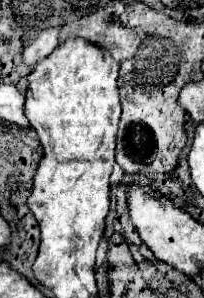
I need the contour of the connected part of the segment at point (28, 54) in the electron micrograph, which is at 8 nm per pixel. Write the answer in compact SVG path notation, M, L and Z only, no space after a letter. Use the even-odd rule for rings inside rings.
M53 26L53 28L41 30L39 36L25 48L23 62L27 66L33 66L37 60L49 56L53 52L53 48L59 44L59 32L61 32L61 26Z

